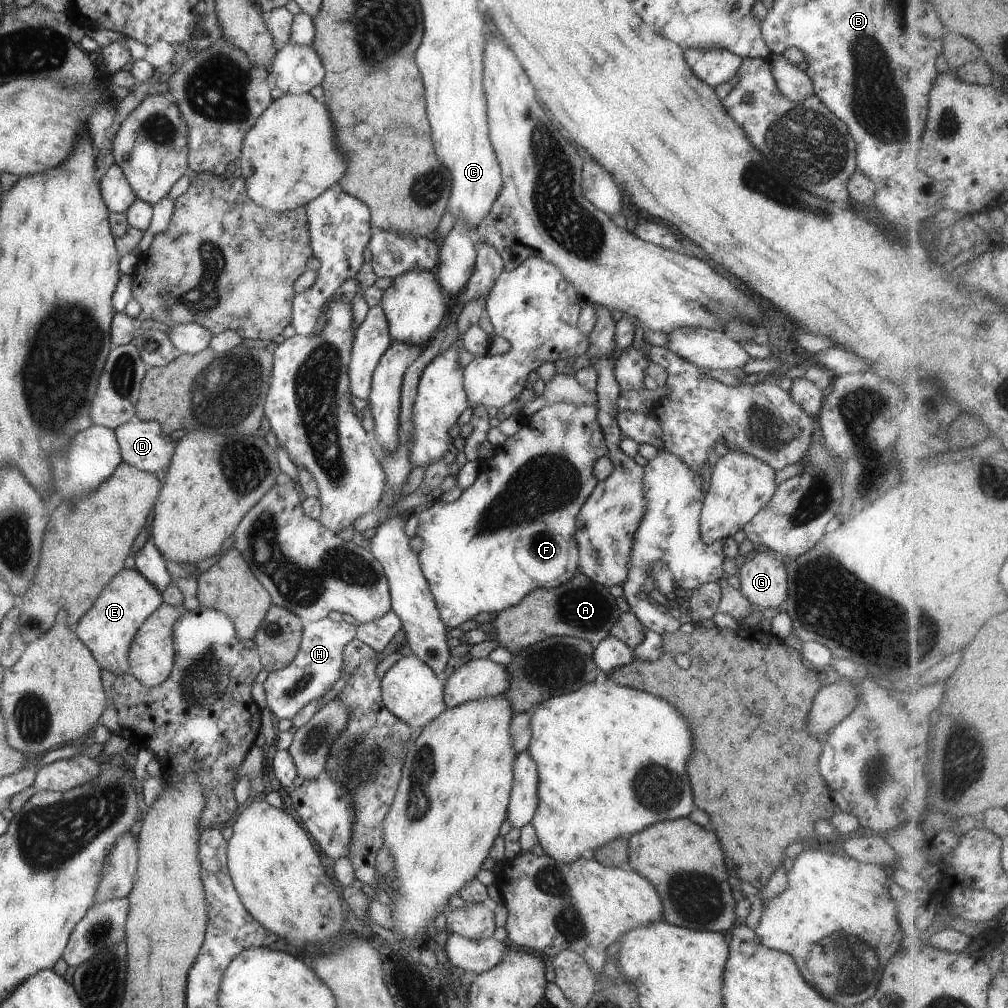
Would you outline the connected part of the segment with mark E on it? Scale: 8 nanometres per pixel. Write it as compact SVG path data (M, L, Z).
M123 568L101 589L73 629L101 669L125 675L128 674L128 650L133 635L161 603L160 592L139 571Z

